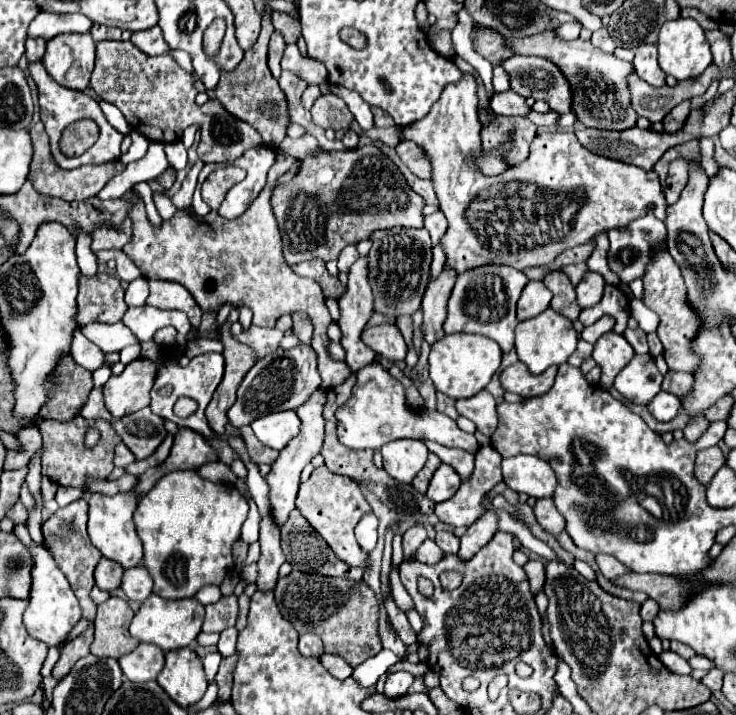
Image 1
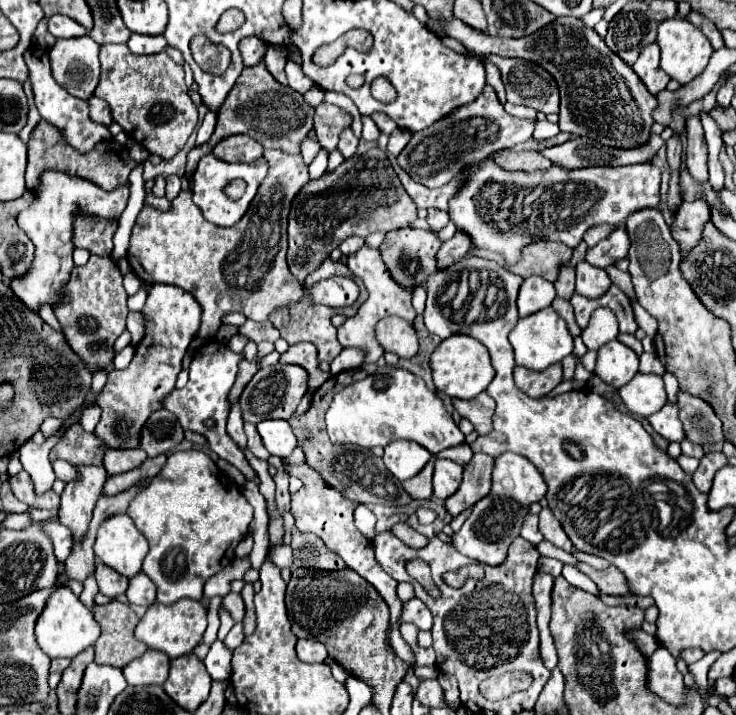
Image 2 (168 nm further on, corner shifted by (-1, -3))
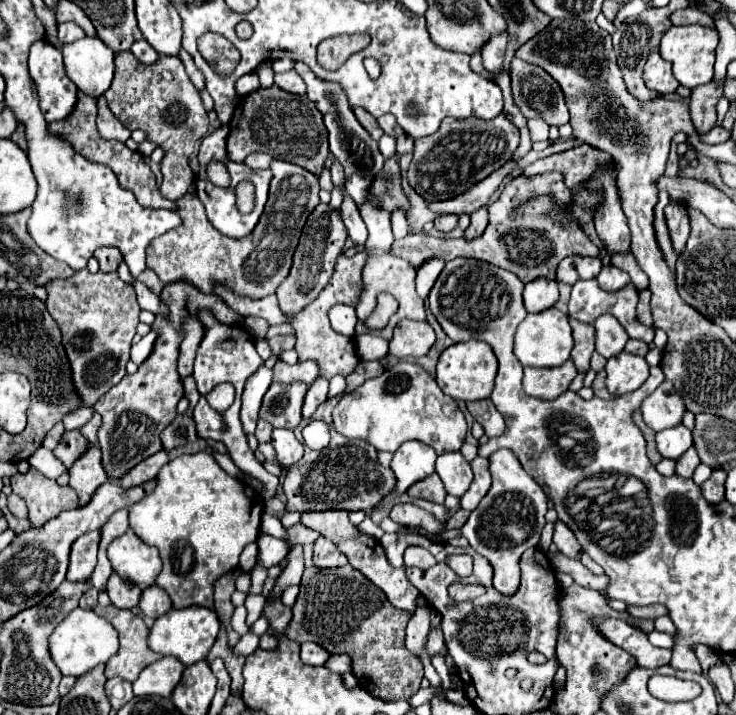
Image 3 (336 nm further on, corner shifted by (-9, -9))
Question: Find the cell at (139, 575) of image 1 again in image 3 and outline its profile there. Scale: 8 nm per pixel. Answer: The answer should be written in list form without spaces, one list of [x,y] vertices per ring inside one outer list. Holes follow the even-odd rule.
[[[151,585],[149,589],[143,591],[139,607],[147,617],[157,619],[171,609],[171,599],[167,597],[167,593],[163,589],[159,589],[157,585]]]

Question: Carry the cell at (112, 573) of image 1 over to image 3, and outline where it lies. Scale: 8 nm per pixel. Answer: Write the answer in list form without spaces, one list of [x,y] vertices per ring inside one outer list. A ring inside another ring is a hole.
[[[113,573],[107,581],[107,593],[115,607],[119,609],[133,609],[139,605],[141,591],[137,585],[131,585],[131,581],[123,581],[117,573]]]

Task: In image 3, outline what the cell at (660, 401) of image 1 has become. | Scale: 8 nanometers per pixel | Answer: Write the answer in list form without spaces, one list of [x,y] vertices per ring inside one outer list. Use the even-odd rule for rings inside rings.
[[[677,425],[675,429],[665,429],[657,433],[657,449],[665,459],[679,459],[693,445],[691,431],[685,425]]]

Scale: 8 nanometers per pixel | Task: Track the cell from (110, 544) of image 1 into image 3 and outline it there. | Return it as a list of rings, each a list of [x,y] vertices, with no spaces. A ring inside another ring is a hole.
[[[131,529],[113,539],[107,547],[113,571],[125,581],[133,581],[139,589],[147,589],[161,573],[161,557],[155,547],[145,545]]]

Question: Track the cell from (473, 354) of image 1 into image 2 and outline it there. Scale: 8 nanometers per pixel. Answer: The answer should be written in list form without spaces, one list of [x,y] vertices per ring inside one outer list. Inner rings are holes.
[[[451,335],[443,339],[431,355],[431,369],[433,369],[433,383],[437,391],[457,397],[457,399],[473,399],[493,381],[495,369],[489,361],[489,351],[483,343],[469,335]]]

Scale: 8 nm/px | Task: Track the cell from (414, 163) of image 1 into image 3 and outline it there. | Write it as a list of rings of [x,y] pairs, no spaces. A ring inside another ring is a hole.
[[[501,113],[491,121],[445,117],[437,133],[417,139],[407,181],[425,201],[443,201],[471,189],[503,167],[519,145],[519,129]]]

